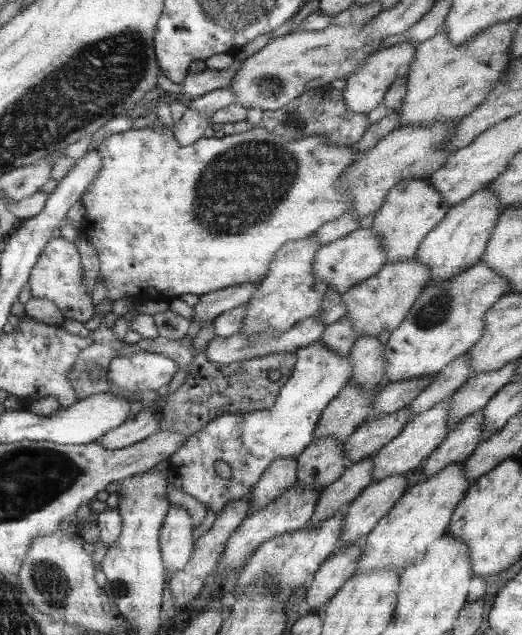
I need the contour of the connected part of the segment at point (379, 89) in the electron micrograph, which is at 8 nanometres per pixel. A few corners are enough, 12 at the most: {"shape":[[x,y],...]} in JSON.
{"shape":[[416,44],[374,52],[348,76],[344,104],[354,114],[382,105],[410,74]]}

